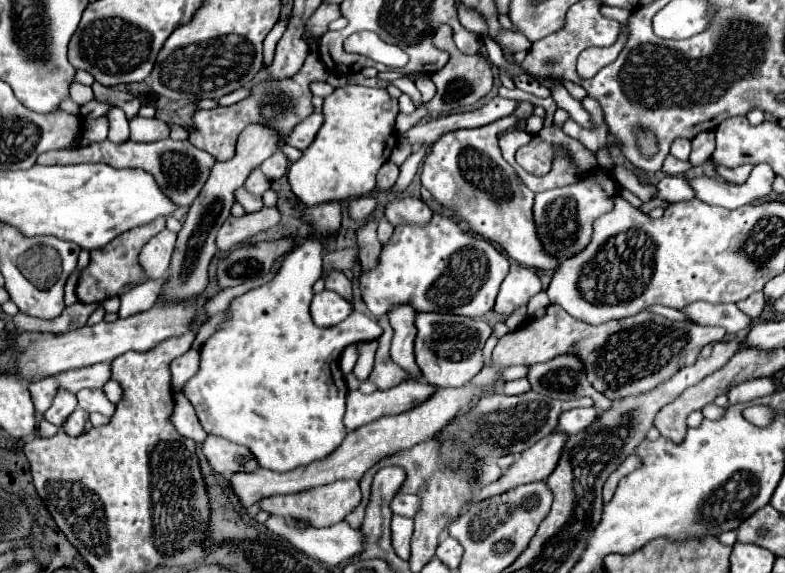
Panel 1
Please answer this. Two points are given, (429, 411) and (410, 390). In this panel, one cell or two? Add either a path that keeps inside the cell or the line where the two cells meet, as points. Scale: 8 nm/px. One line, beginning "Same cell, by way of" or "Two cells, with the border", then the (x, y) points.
Two cells, with the border (404, 413), (405, 411), (414, 408), (414, 406), (422, 405), (425, 401), (428, 401), (428, 398), (431, 398), (432, 394), (435, 394), (437, 390)

